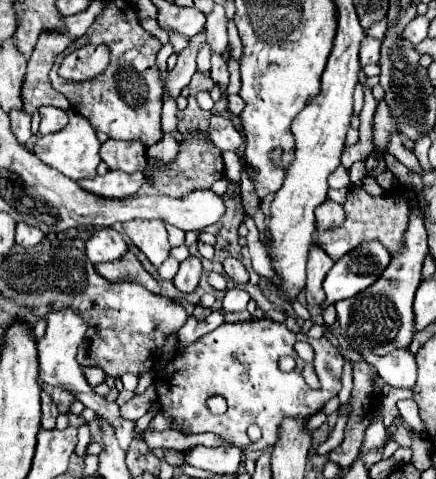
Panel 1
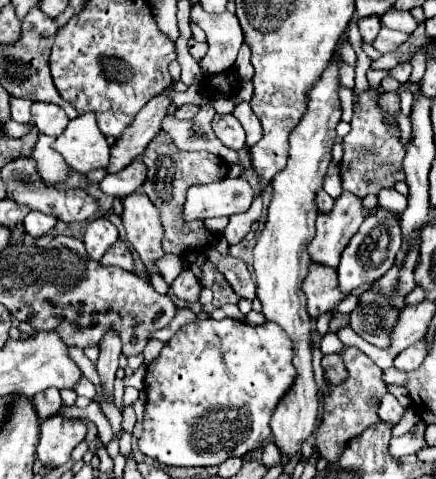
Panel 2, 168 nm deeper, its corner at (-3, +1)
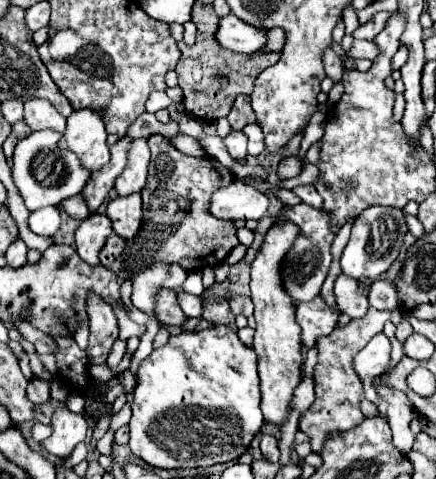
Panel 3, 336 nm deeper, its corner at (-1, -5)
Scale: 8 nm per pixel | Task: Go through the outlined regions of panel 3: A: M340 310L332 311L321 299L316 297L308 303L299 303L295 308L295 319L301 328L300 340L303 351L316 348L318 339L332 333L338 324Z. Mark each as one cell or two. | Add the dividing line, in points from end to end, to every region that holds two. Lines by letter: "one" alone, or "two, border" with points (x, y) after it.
A: one

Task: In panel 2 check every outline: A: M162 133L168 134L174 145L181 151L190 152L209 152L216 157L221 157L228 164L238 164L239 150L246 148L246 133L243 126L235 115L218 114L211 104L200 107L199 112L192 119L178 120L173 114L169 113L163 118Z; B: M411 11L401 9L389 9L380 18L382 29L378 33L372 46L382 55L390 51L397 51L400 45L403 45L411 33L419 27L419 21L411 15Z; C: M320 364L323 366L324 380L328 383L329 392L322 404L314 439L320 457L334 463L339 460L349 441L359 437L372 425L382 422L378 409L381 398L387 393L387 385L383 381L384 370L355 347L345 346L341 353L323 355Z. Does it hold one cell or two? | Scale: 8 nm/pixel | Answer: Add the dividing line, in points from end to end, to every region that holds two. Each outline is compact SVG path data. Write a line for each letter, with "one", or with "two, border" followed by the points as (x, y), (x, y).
A: two, border (216, 113), (210, 122), (212, 131), (226, 146), (232, 148), (235, 152)
B: two, border (382, 27), (403, 30), (410, 34)
C: two, border (340, 353), (339, 356), (347, 371), (346, 379), (339, 384), (328, 384)

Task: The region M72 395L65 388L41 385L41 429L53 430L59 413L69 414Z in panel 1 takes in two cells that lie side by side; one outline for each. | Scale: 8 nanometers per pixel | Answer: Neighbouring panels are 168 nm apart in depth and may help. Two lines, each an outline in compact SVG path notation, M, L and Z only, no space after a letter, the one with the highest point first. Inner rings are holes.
M42 384L41 391L49 394L49 397L51 397L52 401L56 404L59 413L66 415L69 414L72 401L75 398L74 395L72 395L68 390L66 390L65 388Z
M41 391L41 429L55 429L58 415L59 410L52 398L46 392Z

